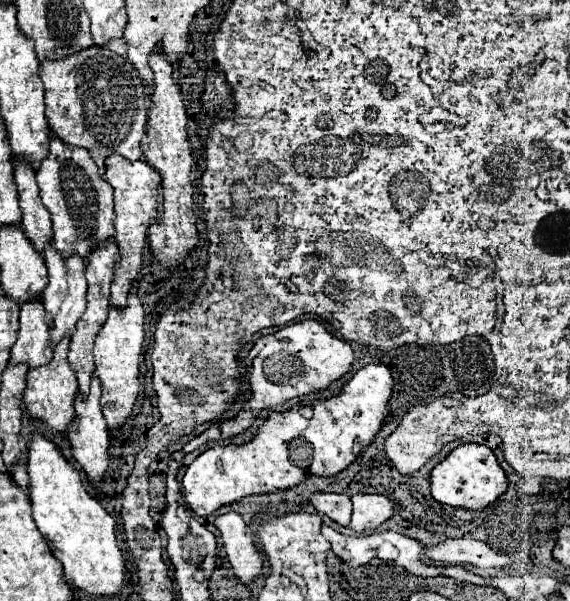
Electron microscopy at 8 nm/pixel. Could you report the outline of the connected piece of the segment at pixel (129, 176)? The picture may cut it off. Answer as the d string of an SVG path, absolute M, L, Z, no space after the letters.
M114 152L106 158L104 178L114 188L114 202L116 202L114 226L116 226L116 242L120 248L120 262L118 262L118 268L114 270L110 304L122 306L126 304L130 284L138 280L138 274L142 270L142 250L144 250L144 238L148 234L148 224L154 220L154 212L158 212L158 204L162 204L160 172L144 160L130 162L118 152Z

